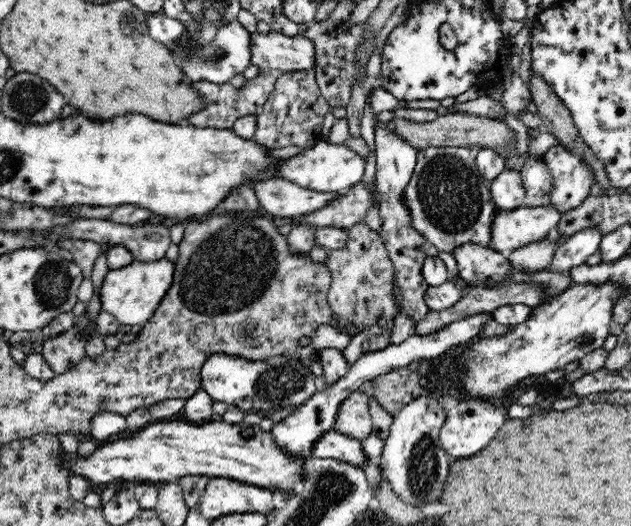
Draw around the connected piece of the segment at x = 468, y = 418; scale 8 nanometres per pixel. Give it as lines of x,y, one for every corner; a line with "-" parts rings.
479,399
461,401
446,413
446,418
439,434
441,445
451,459
473,457
475,453
485,449
495,439
501,425
508,419
506,405
485,402

